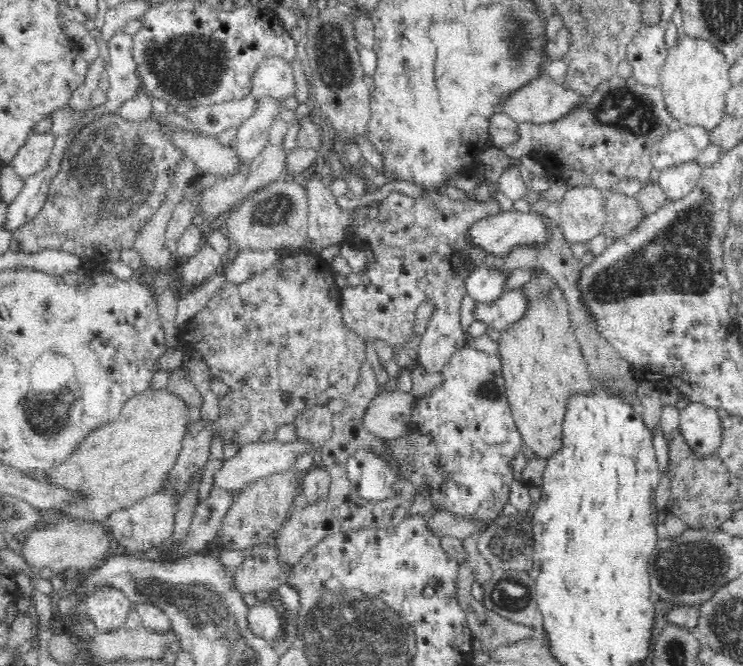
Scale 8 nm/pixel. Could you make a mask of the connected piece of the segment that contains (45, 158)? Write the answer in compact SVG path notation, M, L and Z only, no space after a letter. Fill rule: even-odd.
M33 131L17 150L10 166L14 167L14 171L24 180L44 170L50 162L56 138L57 136L54 133L50 134L50 131Z

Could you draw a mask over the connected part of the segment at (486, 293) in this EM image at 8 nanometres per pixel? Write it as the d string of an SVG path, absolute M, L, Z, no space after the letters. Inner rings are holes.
M486 265L474 268L464 278L465 294L472 300L486 304L498 300L504 292L508 274L500 272L497 268L490 268Z

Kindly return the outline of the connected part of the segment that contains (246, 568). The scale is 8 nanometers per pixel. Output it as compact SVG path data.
M254 545L248 551L240 566L233 572L234 585L244 594L268 590L275 592L285 583L290 568L283 568L276 560L275 545Z

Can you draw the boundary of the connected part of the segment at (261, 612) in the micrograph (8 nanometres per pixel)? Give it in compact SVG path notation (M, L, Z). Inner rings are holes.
M271 599L256 601L249 609L248 627L252 627L254 634L272 642L282 632L282 618Z

